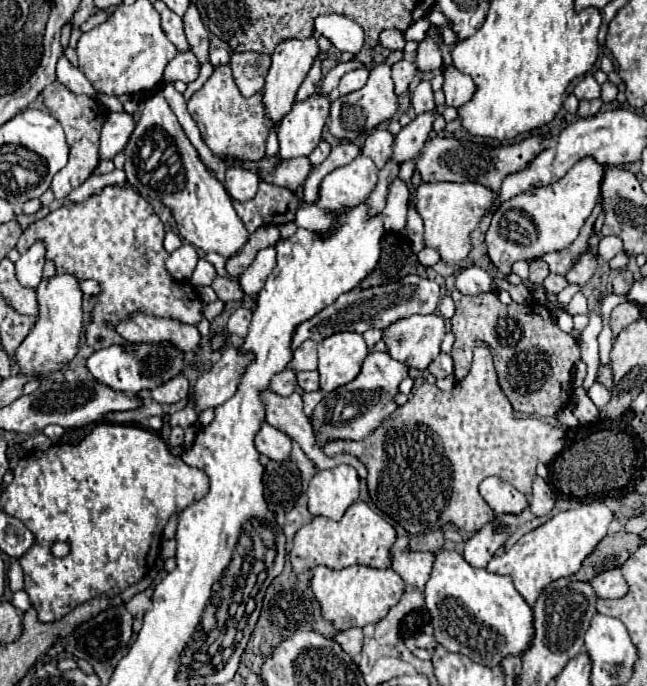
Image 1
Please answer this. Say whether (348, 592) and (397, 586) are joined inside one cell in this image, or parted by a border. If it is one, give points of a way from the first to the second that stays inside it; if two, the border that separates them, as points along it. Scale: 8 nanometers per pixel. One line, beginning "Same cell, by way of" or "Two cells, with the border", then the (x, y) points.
Same cell, by way of (379, 589)

